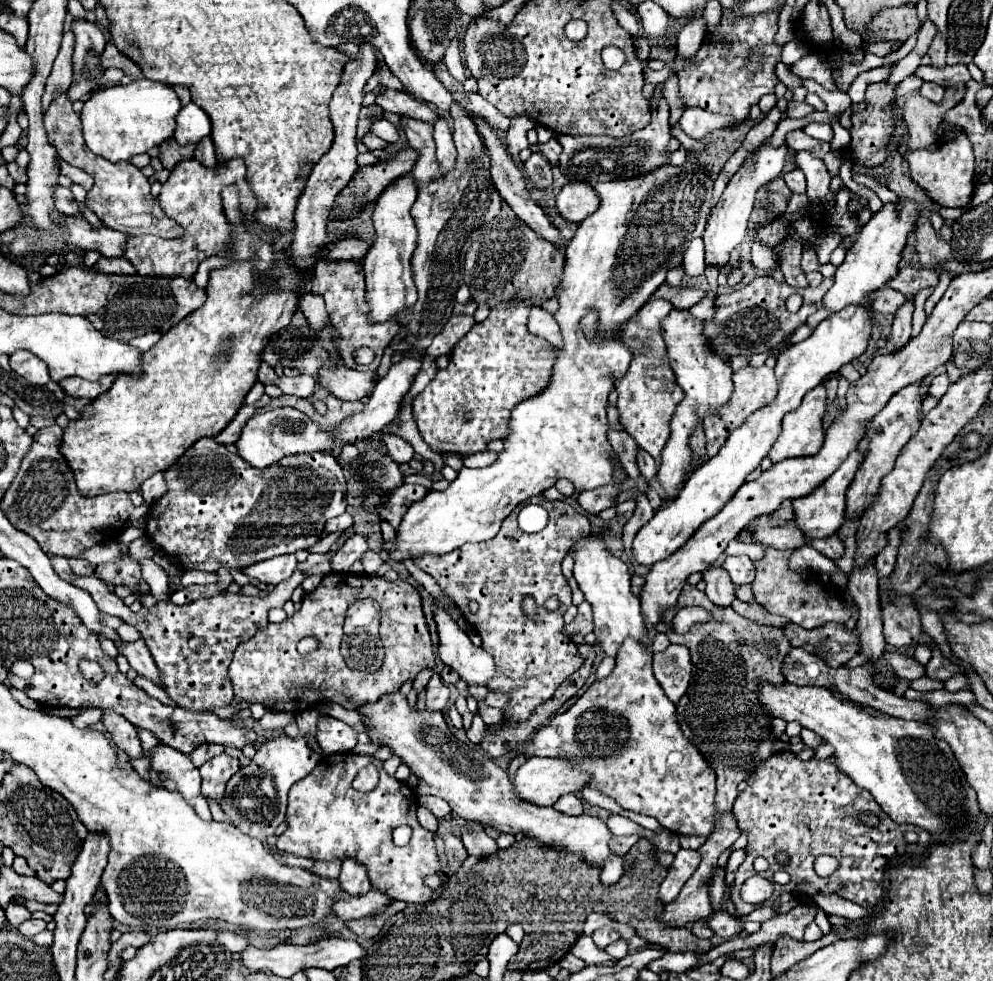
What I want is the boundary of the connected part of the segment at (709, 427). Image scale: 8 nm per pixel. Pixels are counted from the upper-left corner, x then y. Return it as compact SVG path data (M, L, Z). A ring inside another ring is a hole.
M743 367L737 373L733 373L733 397L729 399L729 405L725 405L725 409L721 409L721 417L709 417L709 421L705 421L705 437L707 441L715 441L715 439L727 439L751 413L755 413L757 409L769 405L779 391L779 383L773 375L773 369L769 367Z

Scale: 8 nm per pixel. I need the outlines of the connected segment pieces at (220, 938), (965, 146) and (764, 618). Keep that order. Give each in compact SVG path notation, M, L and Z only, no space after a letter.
M219 931L217 933L217 945L221 945L227 951L239 953L241 949L245 949L245 945L249 945L247 937L243 933L237 931Z
M961 131L957 133L955 139L945 141L933 151L913 151L909 153L909 167L913 181L929 191L929 197L943 207L961 207L971 201L973 195L973 181L975 181L975 157L973 157L973 147L969 137Z
M735 599L735 601L731 603L731 607L733 607L733 609L737 609L737 611L739 611L739 613L741 613L741 615L743 615L746 619L753 619L753 621L757 621L759 625L781 627L791 623L787 617L781 617L773 615L773 613L769 613L769 611L767 611L761 603L757 603L757 601L741 603L739 599Z

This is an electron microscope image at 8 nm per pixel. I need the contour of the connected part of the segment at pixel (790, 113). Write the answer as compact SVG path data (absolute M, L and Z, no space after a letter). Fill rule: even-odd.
M789 101L787 105L787 117L805 117L809 113L813 113L815 109L811 105L807 105L805 101L803 103L797 103L797 101Z

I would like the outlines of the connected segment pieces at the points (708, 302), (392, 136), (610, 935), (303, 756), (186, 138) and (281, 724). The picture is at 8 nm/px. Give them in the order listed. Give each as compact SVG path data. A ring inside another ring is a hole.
M703 297L699 303L695 303L689 313L697 319L713 319L713 303L715 303L715 297Z
M385 117L383 119L377 119L373 125L371 125L371 133L375 133L377 137L385 139L387 143L395 143L399 139L399 131L393 123L389 123Z
M597 929L591 937L593 937L593 941L595 941L595 945L599 949L605 949L609 943L613 943L613 941L619 939L619 933L613 931L613 929Z
M287 735L275 737L271 741L265 741L251 763L247 767L241 767L227 783L225 797L221 799L221 809L229 817L229 821L243 831L249 837L255 837L259 841L267 841L279 827L279 823L285 821L285 809L287 809L287 793L291 785L305 775L313 771L317 765L319 755L311 751L303 737L289 739Z
M189 103L187 107L181 109L181 113L177 115L177 129L173 133L179 145L199 143L209 133L211 133L211 121L203 109L199 109L195 103Z
M267 711L259 719L261 729L285 729L291 723L295 723L295 715L293 713L279 713L279 711Z

